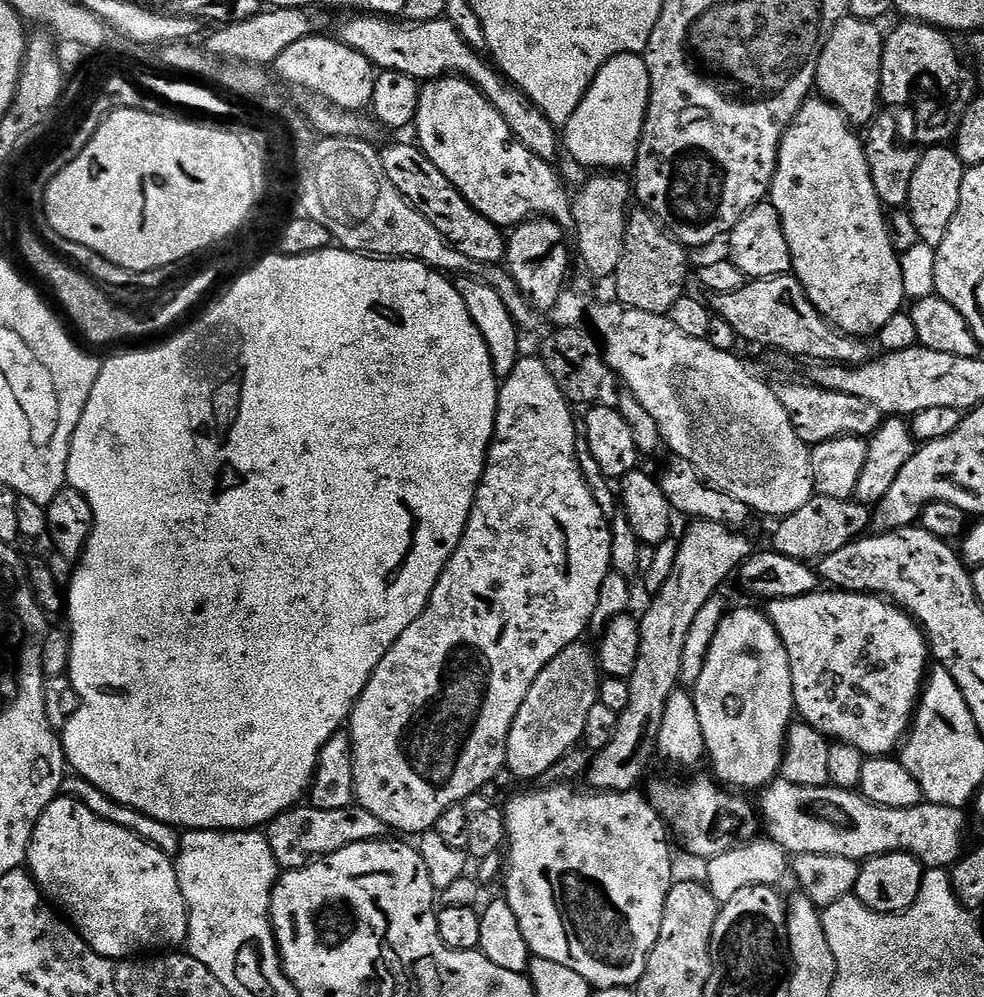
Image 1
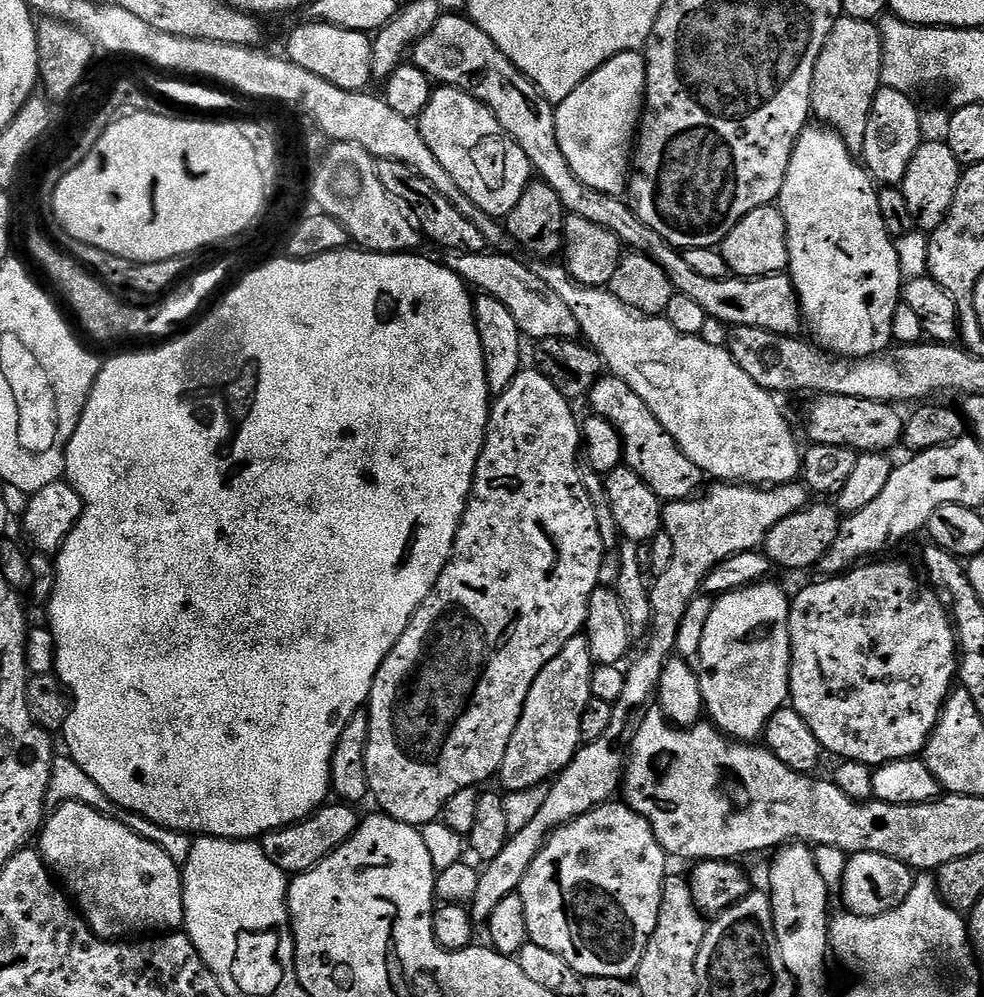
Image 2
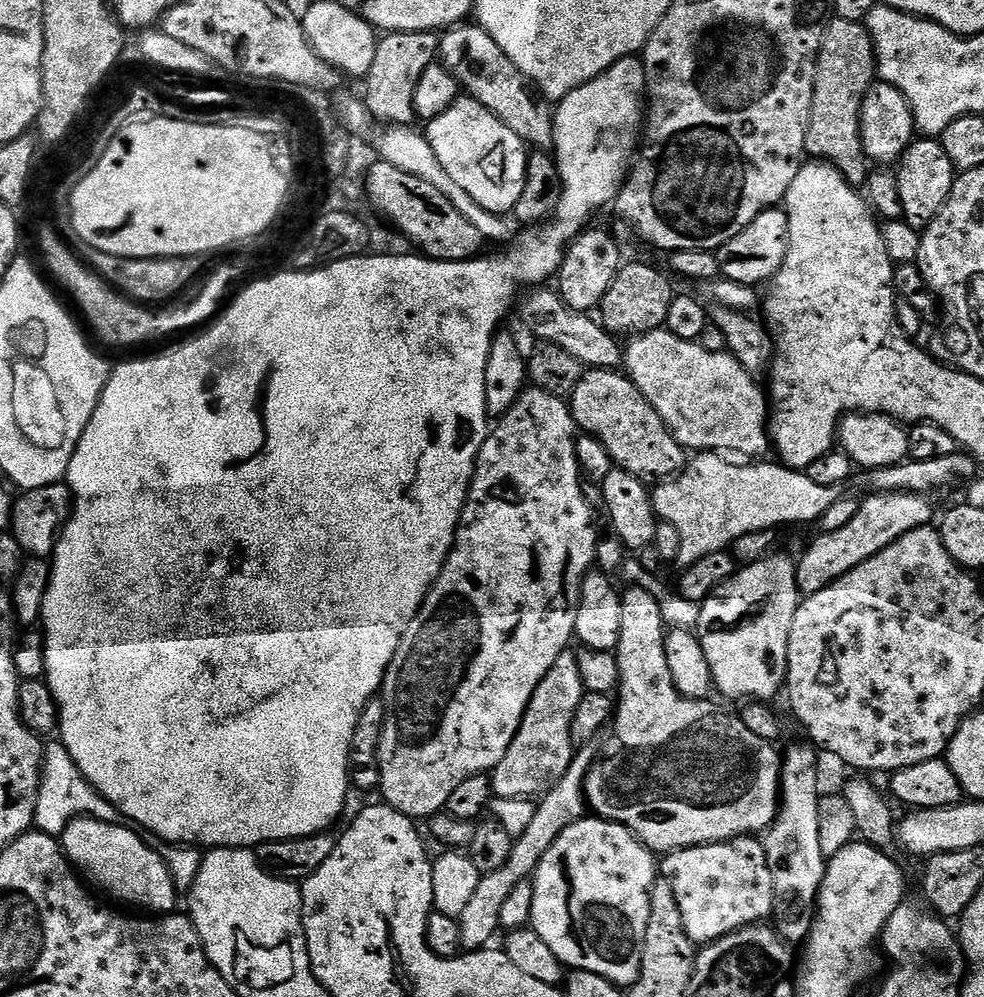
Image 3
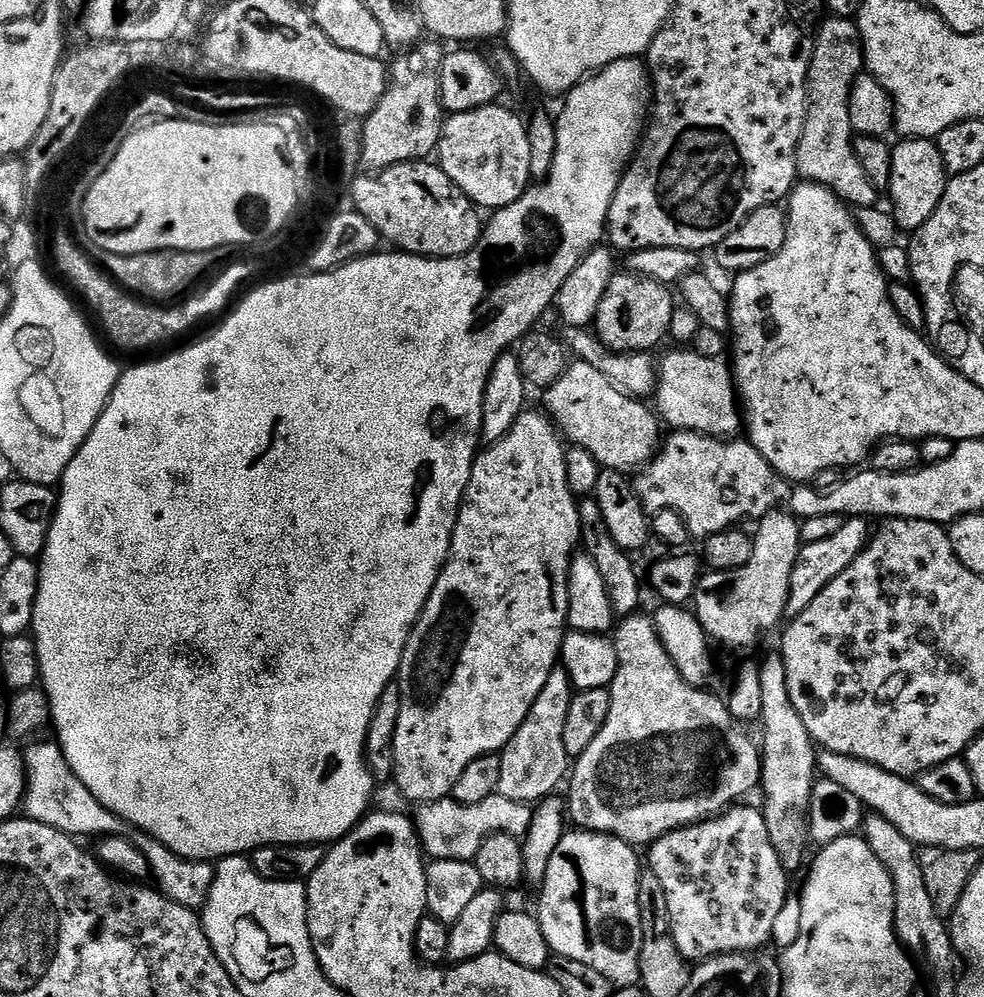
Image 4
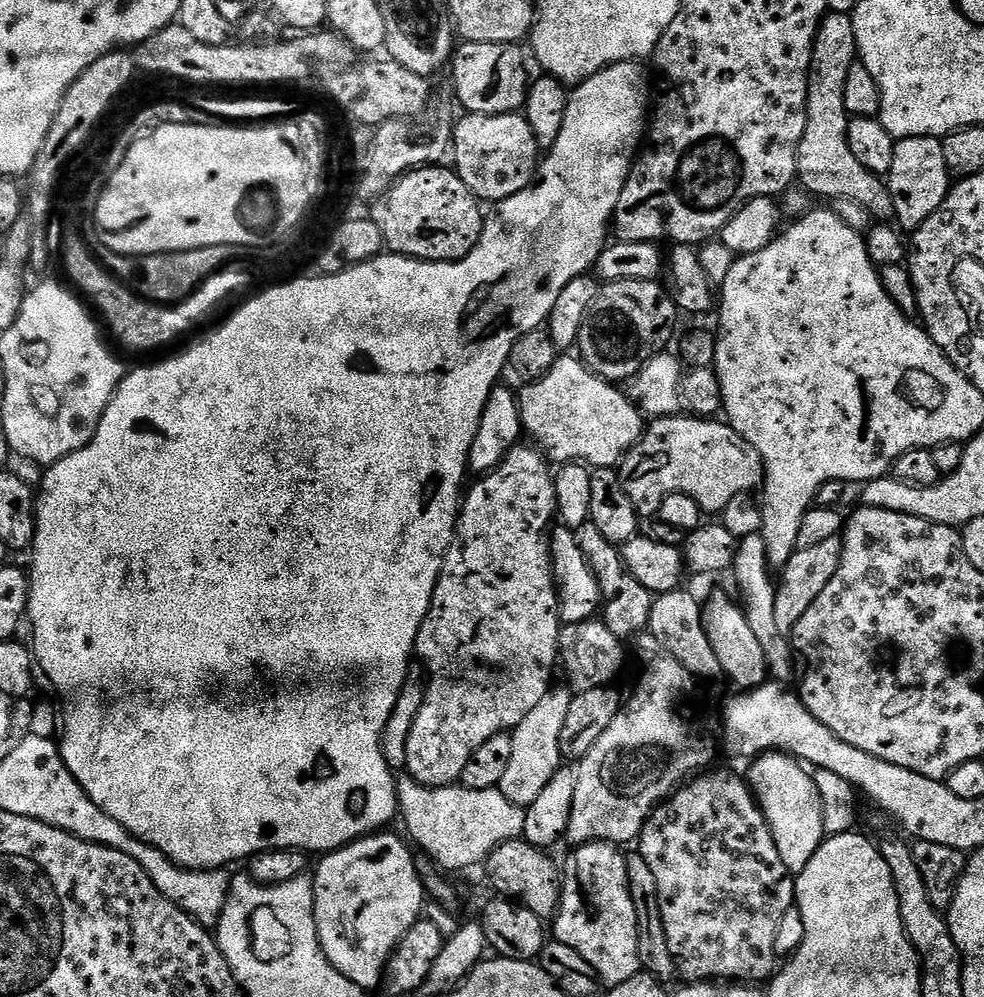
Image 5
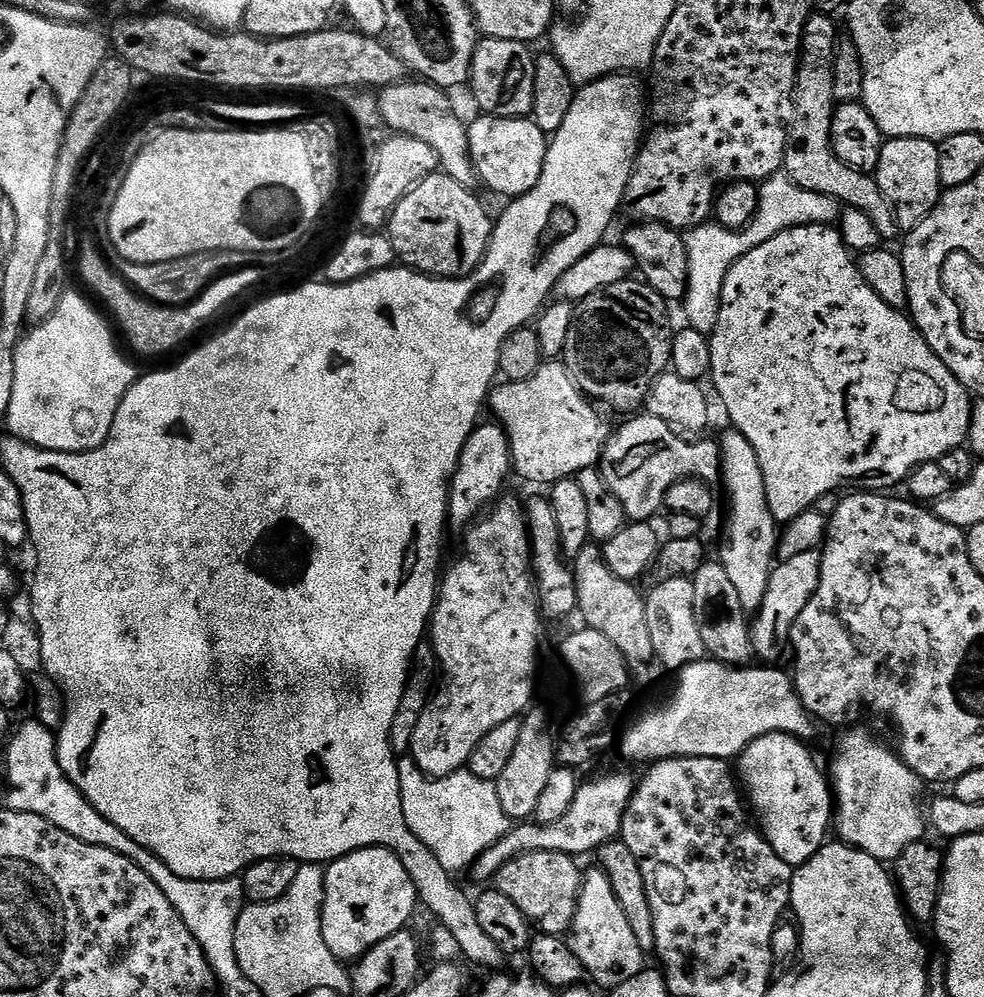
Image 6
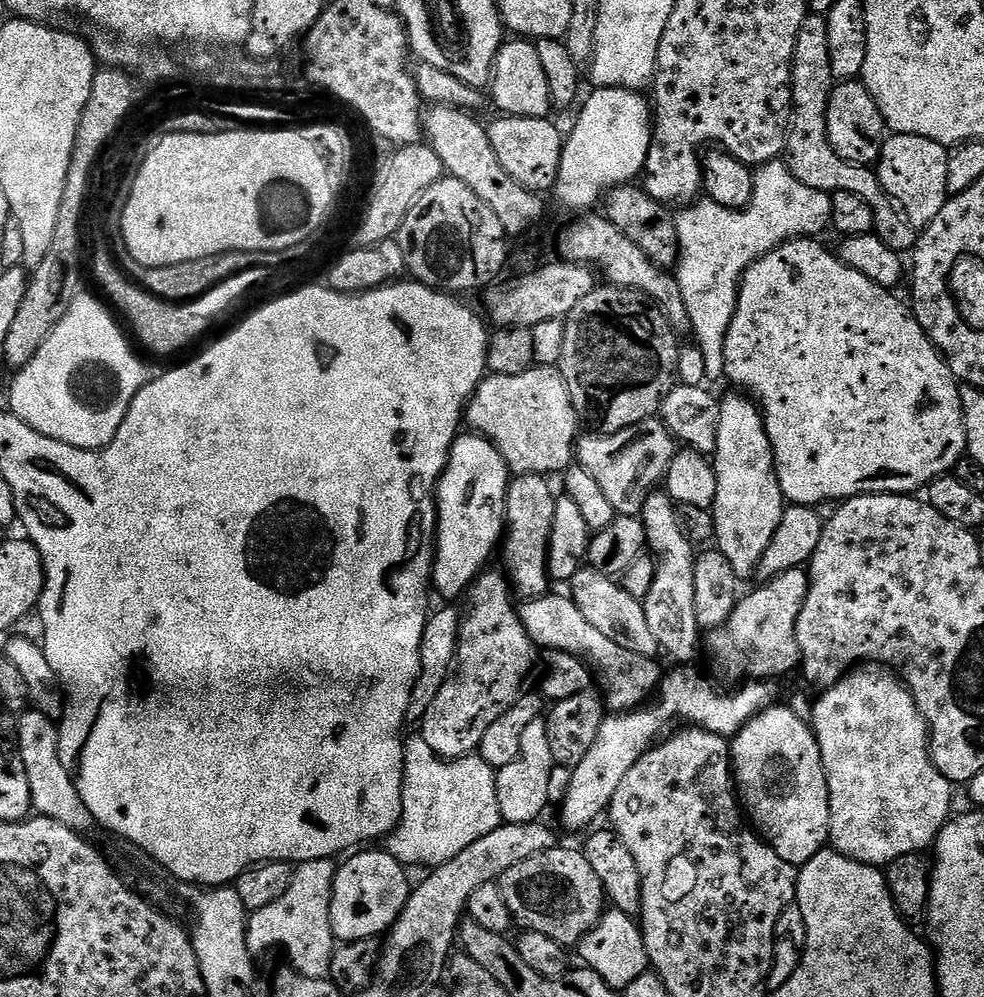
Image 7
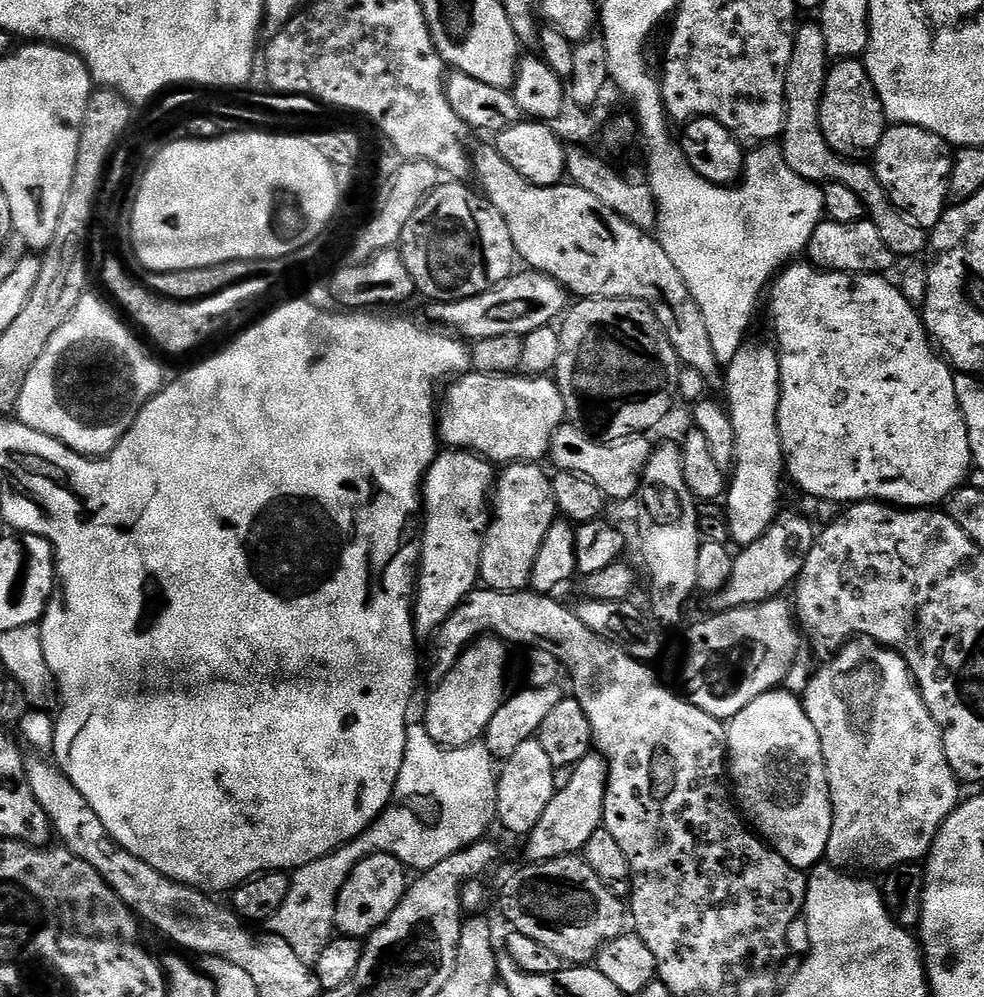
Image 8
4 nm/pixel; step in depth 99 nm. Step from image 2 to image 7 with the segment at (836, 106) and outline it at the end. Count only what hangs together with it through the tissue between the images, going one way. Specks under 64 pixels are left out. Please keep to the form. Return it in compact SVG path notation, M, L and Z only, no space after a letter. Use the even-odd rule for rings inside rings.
M809 14L805 16L802 22L802 30L798 30L798 42L794 46L794 58L792 59L793 109L790 113L790 123L788 125L788 142L785 144L782 153L783 163L787 164L790 174L794 174L794 178L798 178L798 182L802 182L811 188L816 188L820 192L858 194L858 198L862 198L862 202L866 202L866 206L870 206L870 210L874 210L875 236L882 238L882 242L886 242L886 246L890 246L890 250L901 254L911 253L912 249L916 247L917 229L913 228L904 219L904 213L900 211L899 207L890 199L888 193L885 192L884 187L880 185L880 177L876 175L871 167L862 164L851 164L842 158L838 158L838 154L834 154L834 150L830 146L828 135L826 134L826 110L828 109L833 87L834 77L830 70L826 19L820 14Z

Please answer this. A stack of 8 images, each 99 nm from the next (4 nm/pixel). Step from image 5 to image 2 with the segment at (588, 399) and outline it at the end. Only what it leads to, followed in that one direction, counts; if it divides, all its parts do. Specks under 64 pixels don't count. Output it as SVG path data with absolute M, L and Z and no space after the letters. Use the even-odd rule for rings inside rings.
M611 374L601 375L600 381L592 387L591 400L591 411L606 418L606 422L610 422L610 426L614 426L614 430L618 430L624 440L626 467L634 470L634 474L638 474L638 478L642 478L646 486L650 486L650 490L658 494L661 502L690 500L701 491L706 480L704 473L698 466L694 466L694 462L690 462L690 458L686 458L686 454L682 454L662 422L654 418L650 406L646 406L646 402L642 402L642 398L638 398L638 394L634 394L634 390L626 386L626 382Z

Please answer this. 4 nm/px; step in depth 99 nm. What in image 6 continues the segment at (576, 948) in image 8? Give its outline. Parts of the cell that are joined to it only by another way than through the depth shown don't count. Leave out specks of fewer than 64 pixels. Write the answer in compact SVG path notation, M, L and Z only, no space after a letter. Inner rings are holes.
M531 852L522 854L494 877L495 891L506 894L518 910L533 925L536 924L541 933L563 937L571 929L572 919L578 906L580 897L580 885L582 883L582 868L579 868L573 857L561 852Z

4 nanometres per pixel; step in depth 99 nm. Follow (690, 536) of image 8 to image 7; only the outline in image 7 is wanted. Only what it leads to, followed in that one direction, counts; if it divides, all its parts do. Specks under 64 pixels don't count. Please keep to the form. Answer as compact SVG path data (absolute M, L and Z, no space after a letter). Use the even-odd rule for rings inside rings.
M657 490L648 497L642 519L648 535L647 547L656 558L654 586L650 586L650 594L646 594L643 600L646 622L663 655L668 655L672 660L692 660L696 656L696 647L702 644L702 630L698 626L698 618L694 618L694 566L697 553L682 530L677 505L672 503L667 492Z

